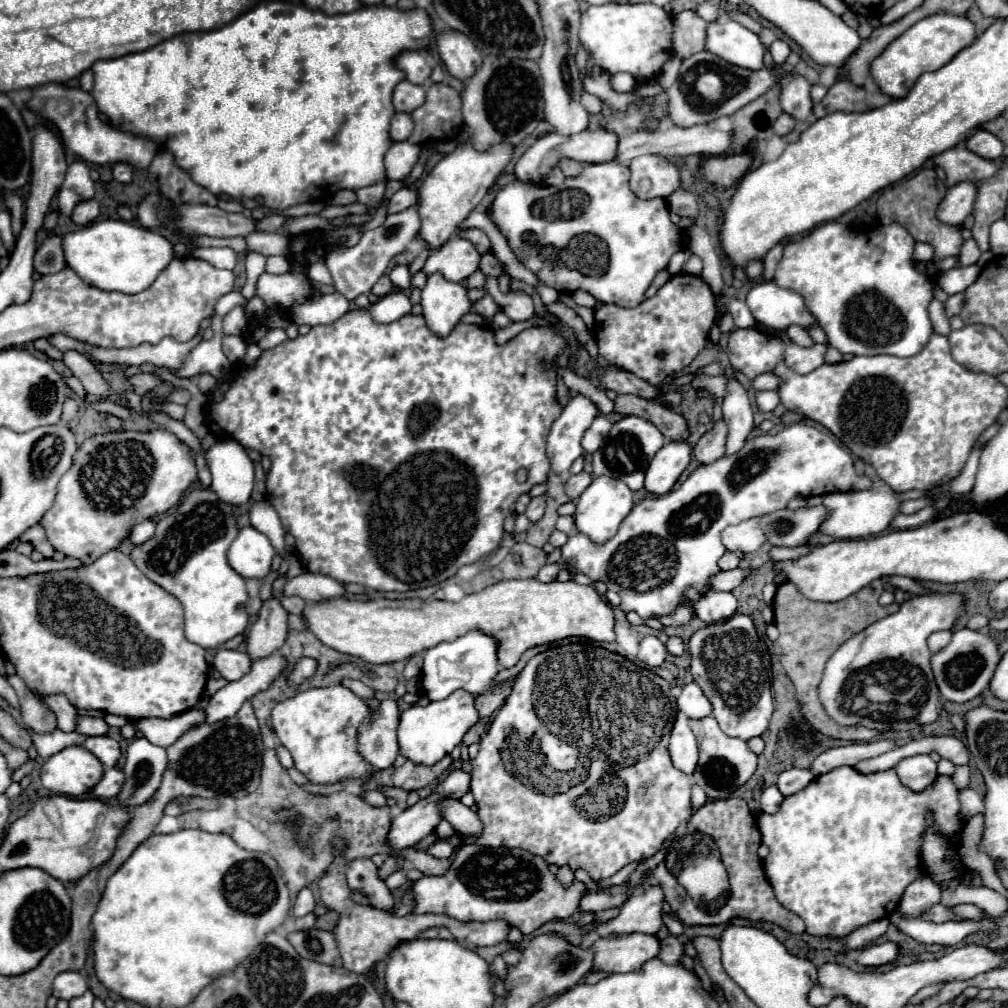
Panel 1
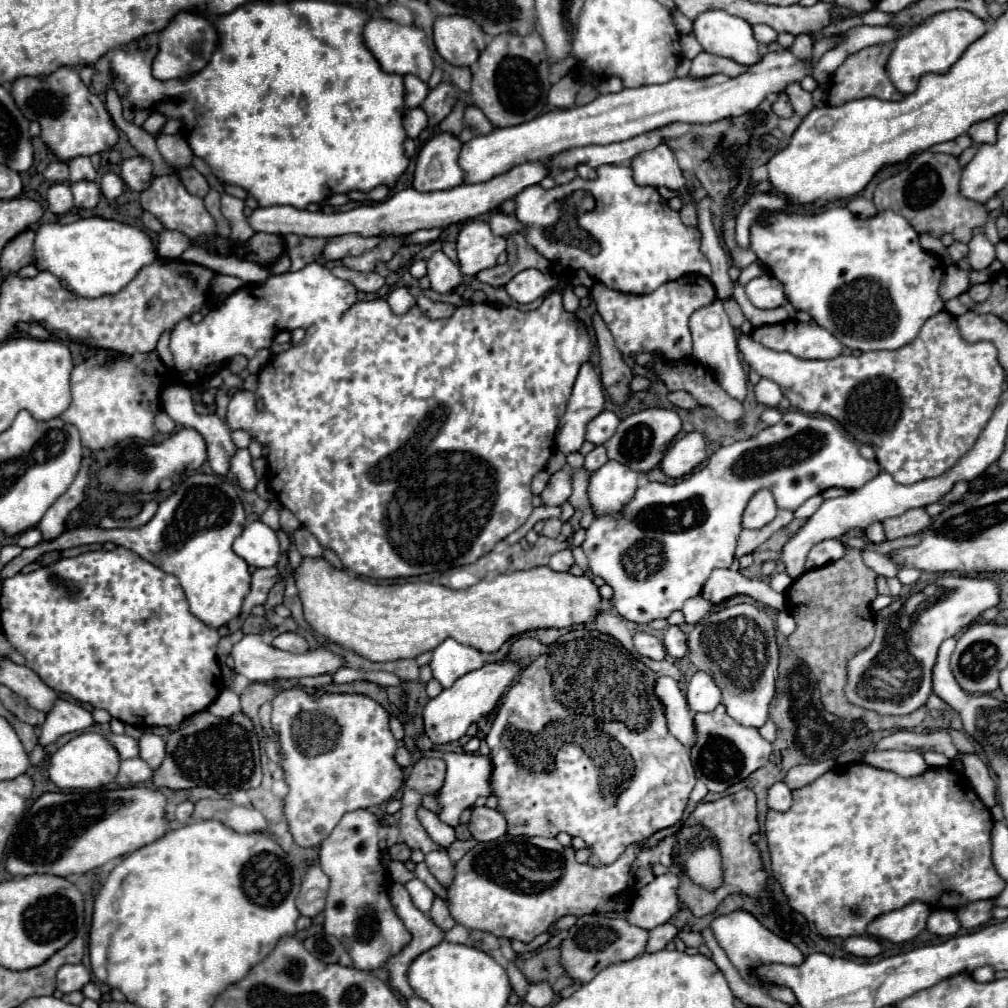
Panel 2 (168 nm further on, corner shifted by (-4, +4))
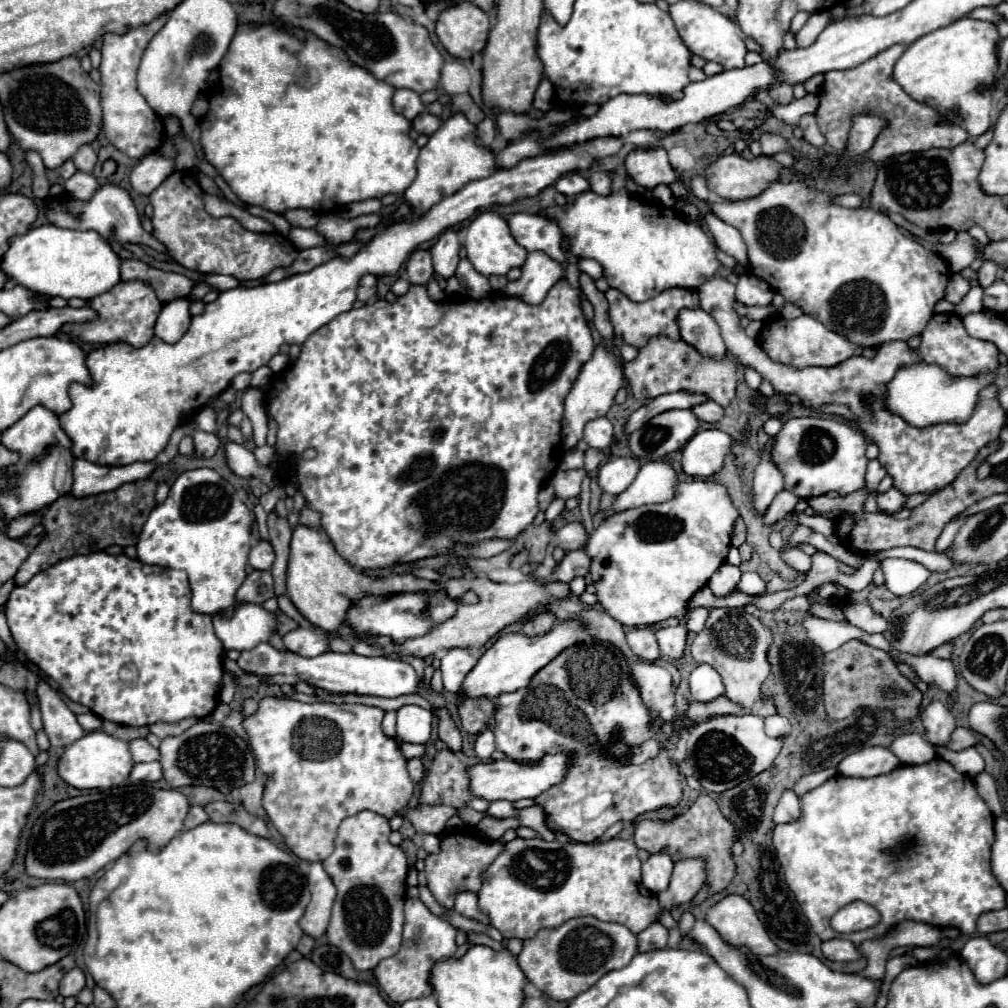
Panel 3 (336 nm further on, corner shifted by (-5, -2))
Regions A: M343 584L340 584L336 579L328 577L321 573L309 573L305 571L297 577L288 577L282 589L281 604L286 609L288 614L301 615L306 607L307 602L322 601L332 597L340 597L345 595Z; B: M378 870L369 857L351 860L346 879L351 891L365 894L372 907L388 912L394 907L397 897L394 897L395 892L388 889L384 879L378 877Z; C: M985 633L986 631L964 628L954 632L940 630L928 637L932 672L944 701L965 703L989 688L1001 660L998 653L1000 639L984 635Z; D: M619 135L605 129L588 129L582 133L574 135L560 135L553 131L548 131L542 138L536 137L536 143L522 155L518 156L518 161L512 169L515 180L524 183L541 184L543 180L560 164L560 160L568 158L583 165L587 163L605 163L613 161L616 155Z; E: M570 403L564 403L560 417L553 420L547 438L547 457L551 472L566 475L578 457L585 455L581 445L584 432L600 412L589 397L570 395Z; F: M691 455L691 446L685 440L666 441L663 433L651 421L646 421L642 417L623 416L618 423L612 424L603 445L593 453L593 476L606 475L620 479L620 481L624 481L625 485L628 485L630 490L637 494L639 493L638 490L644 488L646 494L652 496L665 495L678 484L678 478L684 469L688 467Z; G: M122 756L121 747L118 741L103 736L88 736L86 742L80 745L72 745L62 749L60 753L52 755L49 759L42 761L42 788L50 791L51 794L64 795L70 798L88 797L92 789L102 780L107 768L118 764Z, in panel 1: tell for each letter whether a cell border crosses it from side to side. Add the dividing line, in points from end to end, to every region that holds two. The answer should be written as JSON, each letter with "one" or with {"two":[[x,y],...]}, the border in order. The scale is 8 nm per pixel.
{"A":{"two":[[282,598],[296,595],[307,601]]},"B":"one","C":{"two":[[953,632],[948,644],[931,654]]},"D":"one","E":"one","F":{"two":[[666,441],[649,461],[644,474],[644,487]]},"G":{"two":[[82,745],[95,756],[106,768]]}}

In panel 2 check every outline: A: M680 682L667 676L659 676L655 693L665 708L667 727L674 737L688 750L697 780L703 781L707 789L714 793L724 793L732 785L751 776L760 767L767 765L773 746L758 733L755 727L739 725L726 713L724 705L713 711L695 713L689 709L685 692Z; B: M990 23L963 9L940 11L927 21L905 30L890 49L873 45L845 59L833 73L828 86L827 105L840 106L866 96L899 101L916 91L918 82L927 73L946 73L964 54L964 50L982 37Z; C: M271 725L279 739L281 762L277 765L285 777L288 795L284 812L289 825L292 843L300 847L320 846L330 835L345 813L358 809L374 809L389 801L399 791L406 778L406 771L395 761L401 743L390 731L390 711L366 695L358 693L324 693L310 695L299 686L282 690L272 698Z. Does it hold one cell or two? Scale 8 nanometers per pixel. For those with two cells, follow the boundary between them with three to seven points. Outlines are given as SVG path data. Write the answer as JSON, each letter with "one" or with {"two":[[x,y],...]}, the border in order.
{"A":{"two":[[695,714],[693,720],[695,723],[696,741],[691,750]]},"B":{"two":[[890,49],[886,56],[885,73],[890,82],[903,95]]},"C":"one"}

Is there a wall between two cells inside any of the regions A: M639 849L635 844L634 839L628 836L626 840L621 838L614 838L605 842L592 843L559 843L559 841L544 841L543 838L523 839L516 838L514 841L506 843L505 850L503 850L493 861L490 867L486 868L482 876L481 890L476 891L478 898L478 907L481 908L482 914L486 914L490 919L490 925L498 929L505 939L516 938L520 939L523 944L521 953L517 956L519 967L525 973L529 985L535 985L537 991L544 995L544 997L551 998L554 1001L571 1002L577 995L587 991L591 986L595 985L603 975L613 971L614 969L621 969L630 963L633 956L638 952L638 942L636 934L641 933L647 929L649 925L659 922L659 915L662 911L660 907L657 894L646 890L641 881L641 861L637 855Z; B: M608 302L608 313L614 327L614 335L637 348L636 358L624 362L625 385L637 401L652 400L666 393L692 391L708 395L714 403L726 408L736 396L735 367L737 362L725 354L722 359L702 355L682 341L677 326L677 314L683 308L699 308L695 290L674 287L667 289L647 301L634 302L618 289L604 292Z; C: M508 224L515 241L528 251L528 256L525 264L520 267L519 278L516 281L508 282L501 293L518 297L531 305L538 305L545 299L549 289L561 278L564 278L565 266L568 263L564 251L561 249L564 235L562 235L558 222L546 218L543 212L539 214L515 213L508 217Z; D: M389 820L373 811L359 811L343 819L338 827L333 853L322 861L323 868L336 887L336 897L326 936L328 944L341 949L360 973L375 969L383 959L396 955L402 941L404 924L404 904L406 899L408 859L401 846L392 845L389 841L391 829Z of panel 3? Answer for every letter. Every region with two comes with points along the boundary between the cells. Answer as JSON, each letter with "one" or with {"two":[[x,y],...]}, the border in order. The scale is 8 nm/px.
{"A":{"two":[[635,934],[618,922],[587,915],[540,929],[522,941]]},"B":{"two":[[679,338],[670,338],[666,334],[661,333],[654,334],[637,349]]},"C":{"two":[[528,252],[530,250],[542,250],[560,262],[564,267]]},"D":"one"}

